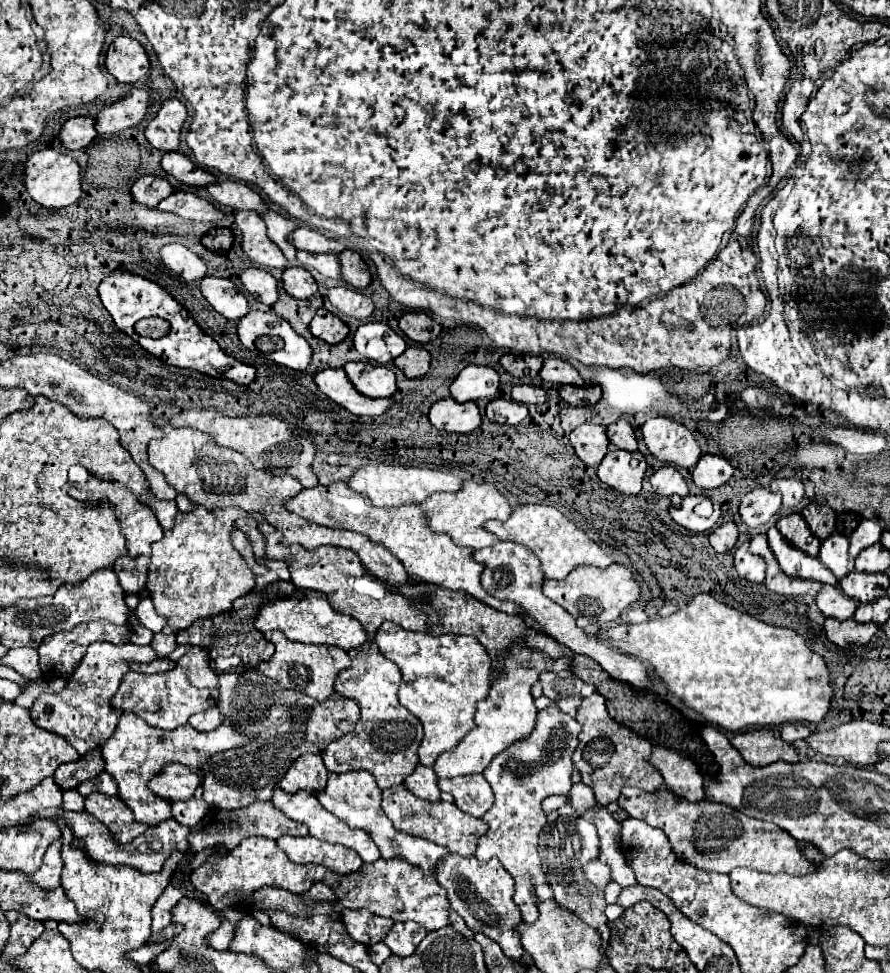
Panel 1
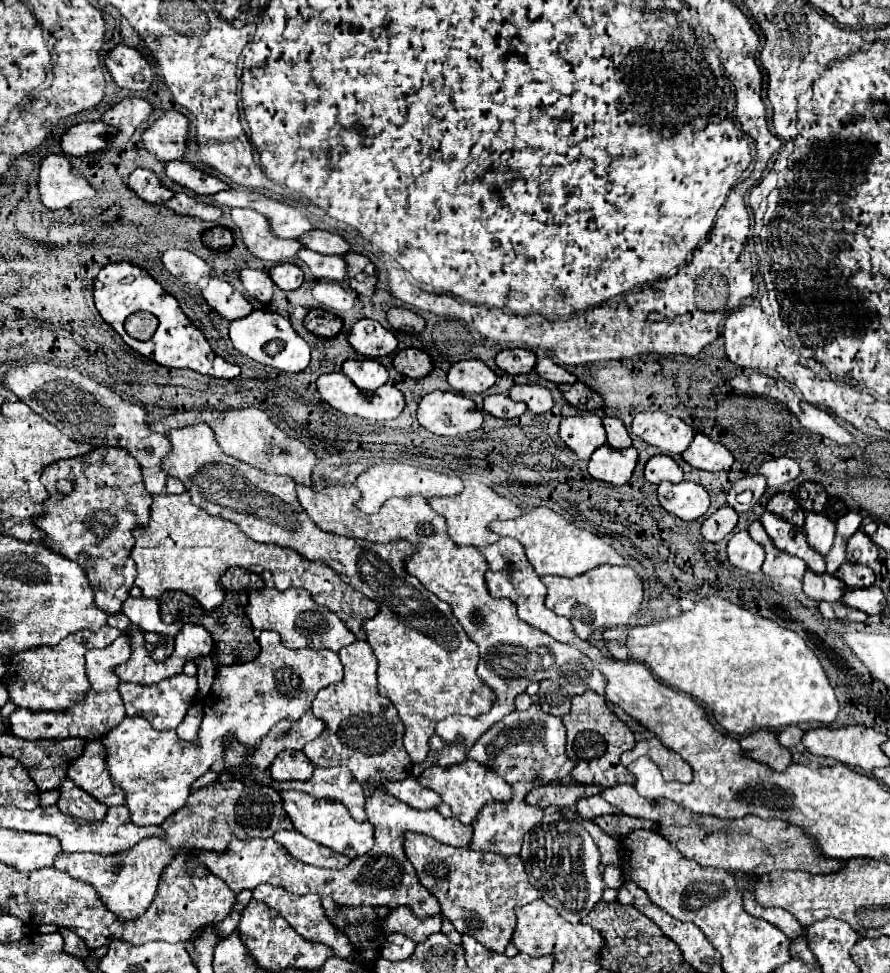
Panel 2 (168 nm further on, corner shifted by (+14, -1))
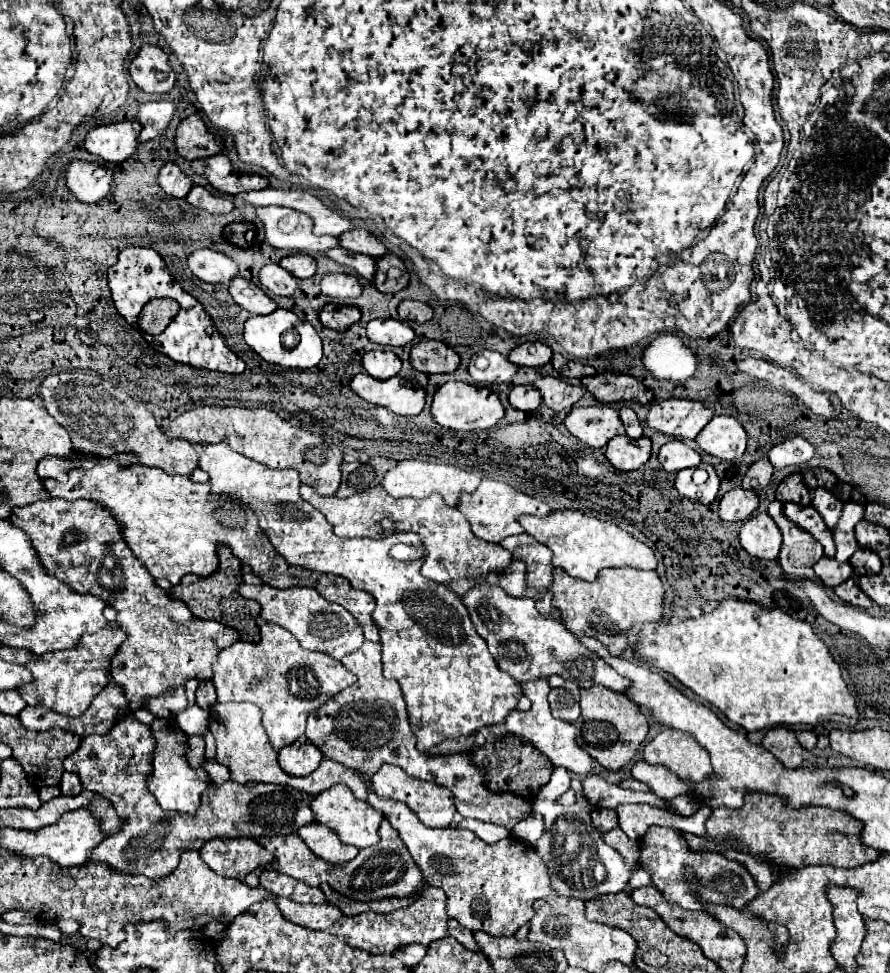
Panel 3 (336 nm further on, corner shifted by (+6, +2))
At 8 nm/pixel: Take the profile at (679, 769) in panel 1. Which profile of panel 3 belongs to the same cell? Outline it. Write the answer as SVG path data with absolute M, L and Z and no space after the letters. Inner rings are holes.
M666 729L644 747L644 759L652 765L664 765L686 783L700 783L712 775L708 751L688 733Z

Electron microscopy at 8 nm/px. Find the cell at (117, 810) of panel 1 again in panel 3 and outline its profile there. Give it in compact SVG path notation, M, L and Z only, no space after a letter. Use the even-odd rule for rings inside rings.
M66 771L60 781L60 791L62 795L78 795L82 791L82 783L78 781L78 775Z

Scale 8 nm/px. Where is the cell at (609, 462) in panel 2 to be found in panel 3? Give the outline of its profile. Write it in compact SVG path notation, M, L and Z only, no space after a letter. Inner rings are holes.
M616 435L606 445L606 457L620 471L640 469L650 459L650 439L640 437L632 441L628 435Z

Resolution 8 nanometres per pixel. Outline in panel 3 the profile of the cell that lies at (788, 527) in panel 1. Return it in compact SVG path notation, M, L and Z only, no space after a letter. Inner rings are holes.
M800 473L788 475L776 489L776 499L778 501L794 501L800 505L810 505L810 491L802 481Z

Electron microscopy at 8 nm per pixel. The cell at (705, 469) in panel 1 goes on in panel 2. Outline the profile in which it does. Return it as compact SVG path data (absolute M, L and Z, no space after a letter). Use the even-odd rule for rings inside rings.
M696 434L692 444L682 454L684 462L688 462L692 468L708 470L708 472L720 472L728 470L734 462L730 450L726 450L722 444L712 442L704 434Z

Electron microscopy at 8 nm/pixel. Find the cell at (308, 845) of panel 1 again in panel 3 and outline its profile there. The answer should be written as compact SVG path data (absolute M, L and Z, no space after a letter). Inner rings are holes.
M306 825L298 829L298 835L312 849L312 853L324 861L346 863L358 855L356 847L344 845L340 837L336 837L336 833L332 833L330 829L324 829L324 825Z

